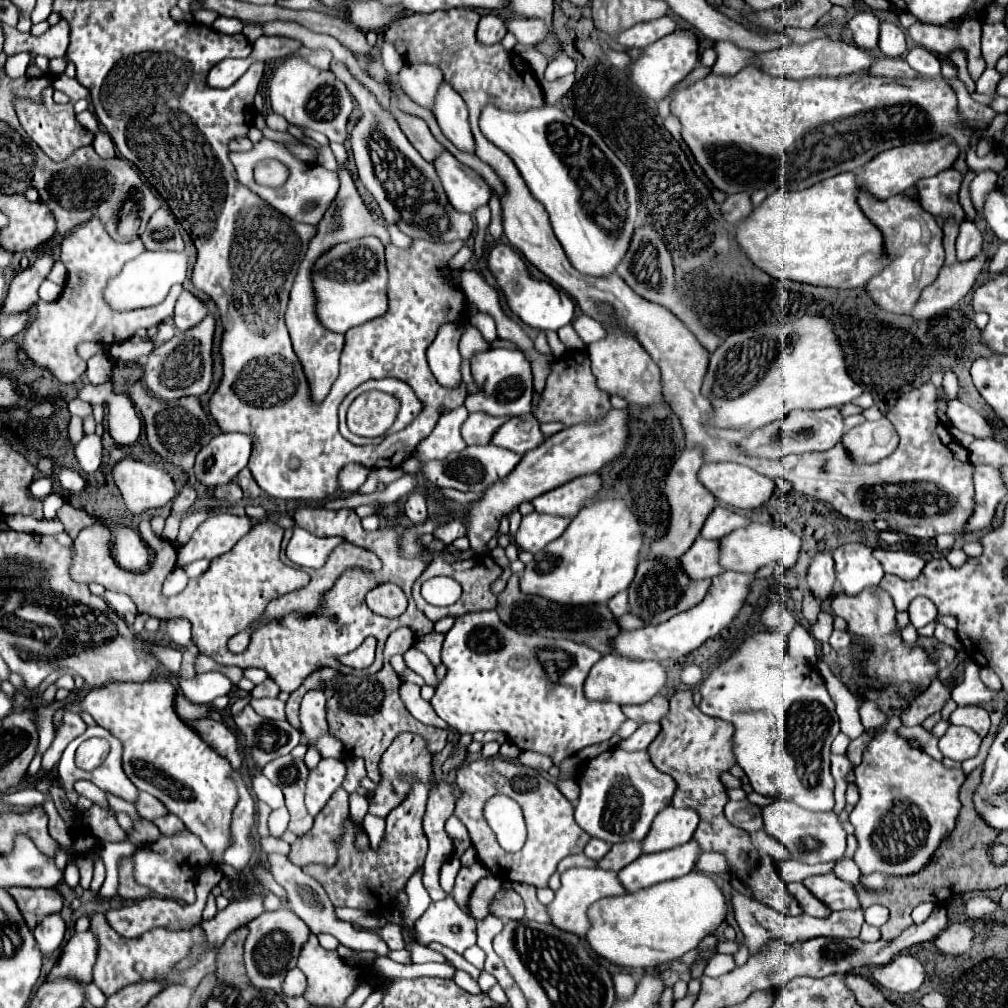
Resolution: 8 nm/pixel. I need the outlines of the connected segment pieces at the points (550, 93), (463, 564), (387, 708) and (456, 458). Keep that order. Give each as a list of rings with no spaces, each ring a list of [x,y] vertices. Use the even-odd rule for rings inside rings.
[[[563,76],[563,78],[555,80],[555,82],[543,82],[543,90],[545,90],[543,94],[545,94],[545,100],[555,104],[563,94],[569,92],[569,88],[573,86],[573,82],[575,82],[575,76]]]
[[[433,540],[429,546],[427,546],[431,552],[433,552],[433,560],[431,560],[431,564],[429,564],[429,568],[423,572],[423,576],[419,576],[415,581],[412,588],[412,596],[416,602],[417,607],[427,616],[427,618],[431,618],[431,620],[439,620],[439,618],[443,618],[443,616],[447,616],[447,614],[453,614],[453,616],[463,616],[463,614],[469,614],[469,612],[483,612],[483,610],[495,610],[495,606],[497,606],[497,598],[491,594],[491,590],[489,590],[489,586],[491,586],[491,582],[493,580],[497,580],[499,576],[501,576],[501,566],[497,566],[491,558],[469,558],[469,560],[461,560],[461,562],[445,562],[443,560],[443,556],[441,556],[441,552],[445,552],[445,544],[441,542],[441,540]],[[435,576],[449,576],[449,578],[453,578],[453,580],[457,580],[459,584],[461,584],[461,588],[463,588],[463,594],[461,594],[461,598],[453,604],[453,606],[447,606],[447,608],[437,608],[437,606],[431,606],[431,604],[427,604],[421,595],[421,586],[425,580],[429,580],[430,578],[435,578]]]
[[[397,628],[385,644],[385,664],[383,668],[373,674],[373,676],[363,676],[363,678],[355,678],[355,676],[343,676],[335,670],[323,668],[317,670],[315,674],[311,674],[311,678],[305,680],[305,686],[301,686],[299,690],[295,690],[289,700],[287,700],[287,718],[289,722],[299,730],[301,734],[301,744],[307,746],[307,739],[301,731],[300,722],[297,720],[297,712],[299,712],[300,703],[303,694],[307,690],[323,690],[327,696],[327,722],[329,722],[329,732],[339,738],[345,744],[347,754],[351,756],[359,756],[365,760],[367,766],[367,776],[377,782],[381,780],[381,772],[379,772],[379,760],[383,756],[383,752],[391,746],[391,742],[397,738],[397,734],[401,732],[411,732],[411,734],[419,734],[425,742],[427,742],[427,750],[431,754],[437,754],[445,748],[447,744],[447,730],[437,730],[433,726],[425,726],[419,720],[415,720],[409,710],[405,708],[405,704],[399,698],[399,684],[395,682],[395,670],[391,668],[389,660],[395,654],[405,654],[411,646],[413,646],[413,630],[411,628]]]
[[[487,444],[487,446],[469,446],[459,454],[451,454],[443,462],[429,462],[427,466],[423,466],[417,458],[411,456],[407,462],[403,462],[401,468],[425,472],[427,478],[433,484],[437,484],[439,488],[455,488],[461,492],[485,492],[489,486],[493,486],[495,482],[509,476],[519,462],[521,462],[519,454],[515,454],[511,450],[503,450],[495,444]]]

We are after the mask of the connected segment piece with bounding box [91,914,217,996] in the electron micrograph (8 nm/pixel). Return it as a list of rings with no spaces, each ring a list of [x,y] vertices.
[[[95,914],[95,916],[91,916],[91,930],[95,930],[95,934],[99,934],[99,958],[97,958],[97,964],[93,970],[93,984],[105,996],[115,994],[129,984],[135,984],[141,980],[151,980],[151,978],[161,978],[163,982],[167,982],[167,986],[187,984],[187,986],[195,988],[201,982],[201,978],[215,968],[217,954],[211,954],[211,958],[203,958],[203,962],[199,962],[199,966],[195,970],[177,972],[174,968],[175,962],[179,962],[179,958],[185,958],[187,950],[191,950],[191,946],[195,946],[195,942],[203,942],[203,934],[199,934],[199,926],[195,926],[195,930],[179,930],[179,932],[149,930],[147,934],[143,934],[143,938],[125,940],[109,926],[109,922],[105,920],[103,914]]]

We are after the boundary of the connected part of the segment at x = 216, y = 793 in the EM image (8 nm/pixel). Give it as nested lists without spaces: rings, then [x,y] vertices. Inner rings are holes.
[[[169,680],[115,682],[91,688],[81,700],[81,708],[123,744],[127,778],[139,790],[159,798],[191,832],[199,834],[211,854],[219,854],[227,844],[227,822],[239,800],[237,784],[231,778],[233,766],[177,716],[175,696],[177,688]]]

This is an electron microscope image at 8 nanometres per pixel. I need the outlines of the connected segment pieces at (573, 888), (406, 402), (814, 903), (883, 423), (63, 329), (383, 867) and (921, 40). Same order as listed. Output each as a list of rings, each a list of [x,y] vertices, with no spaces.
[[[569,868],[561,874],[561,888],[555,892],[555,900],[547,906],[551,914],[553,926],[559,926],[561,930],[585,936],[591,928],[591,922],[587,918],[587,910],[601,898],[607,896],[623,896],[627,890],[623,888],[617,872],[603,870],[603,868]]]
[[[395,378],[367,380],[365,384],[361,384],[359,388],[355,388],[353,392],[349,392],[347,398],[345,398],[345,400],[341,402],[341,406],[339,406],[339,432],[341,432],[347,440],[351,440],[353,444],[359,444],[359,446],[363,446],[363,444],[379,444],[379,442],[383,440],[383,436],[381,436],[381,438],[357,438],[357,436],[353,436],[353,434],[349,432],[349,428],[347,428],[347,424],[345,424],[347,408],[351,406],[351,402],[353,402],[359,394],[363,394],[363,392],[367,392],[367,390],[381,390],[381,392],[393,394],[393,396],[399,400],[399,404],[401,404],[399,414],[397,414],[397,420],[395,420],[395,424],[391,426],[391,430],[389,430],[387,434],[393,434],[393,432],[403,430],[403,428],[415,418],[415,414],[419,414],[419,410],[423,408],[423,406],[419,406],[419,400],[417,400],[415,392],[413,392],[405,382],[395,380]]]
[[[801,882],[787,884],[787,888],[789,888],[789,892],[799,900],[799,904],[801,904],[803,910],[805,910],[805,914],[817,916],[817,918],[825,918],[825,916],[831,914],[831,910],[829,910],[823,902],[819,902],[819,900],[801,884]]]
[[[887,418],[863,422],[843,436],[843,446],[857,466],[877,464],[891,454],[899,444],[899,436]]]
[[[91,218],[83,226],[77,226],[75,230],[71,230],[61,242],[61,260],[65,262],[69,272],[65,290],[59,296],[59,300],[51,304],[47,302],[37,304],[37,314],[33,316],[31,326],[25,330],[25,336],[21,342],[21,348],[27,352],[27,356],[35,364],[49,368],[61,382],[77,382],[85,374],[85,370],[81,370],[81,358],[75,352],[75,346],[79,342],[85,342],[85,340],[93,340],[99,344],[123,342],[123,340],[129,340],[135,334],[135,330],[151,328],[171,318],[175,302],[183,292],[183,286],[173,286],[167,298],[157,306],[127,310],[127,312],[113,310],[103,298],[103,290],[109,278],[121,272],[125,260],[131,260],[145,250],[147,248],[141,238],[135,238],[131,242],[113,240],[105,230],[105,224],[97,218]]]
[[[435,780],[417,782],[409,790],[407,798],[391,810],[387,816],[387,828],[385,838],[381,842],[379,852],[373,852],[371,848],[363,854],[359,854],[353,846],[355,840],[355,826],[351,820],[347,820],[345,836],[339,840],[339,860],[331,870],[325,870],[325,866],[305,866],[303,870],[313,876],[329,894],[333,906],[349,906],[349,908],[361,908],[369,912],[381,912],[389,906],[393,906],[395,890],[405,888],[405,882],[409,876],[425,862],[427,856],[427,836],[423,832],[423,814],[427,806],[429,792],[435,788]]]
[[[977,20],[963,22],[957,28],[939,28],[915,22],[909,28],[909,36],[915,44],[947,58],[953,50],[963,50],[967,54],[967,68],[973,80],[977,80],[985,66],[981,56],[981,24]]]

